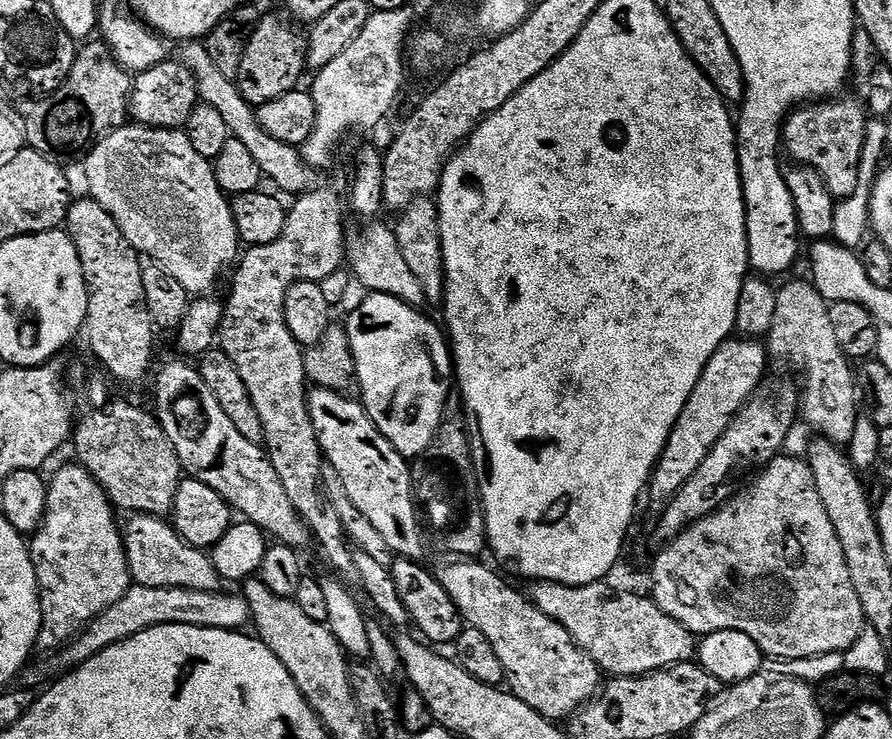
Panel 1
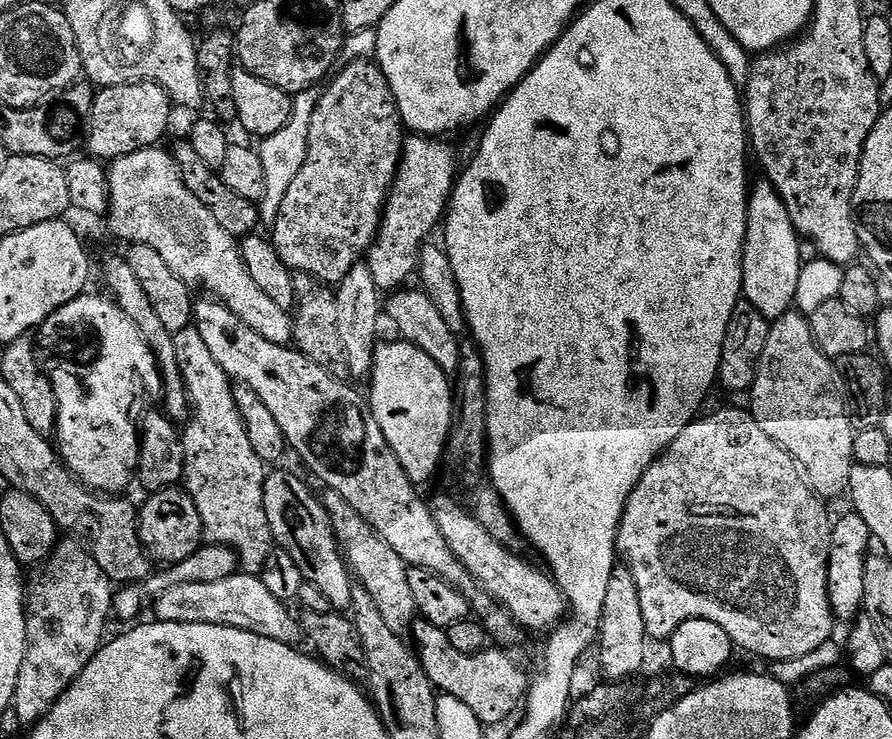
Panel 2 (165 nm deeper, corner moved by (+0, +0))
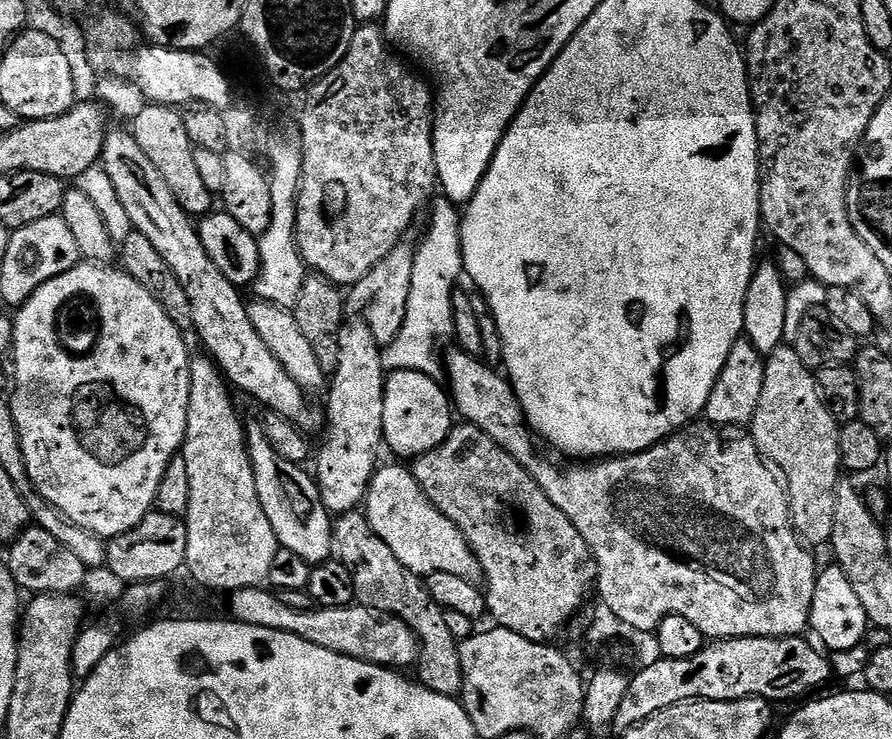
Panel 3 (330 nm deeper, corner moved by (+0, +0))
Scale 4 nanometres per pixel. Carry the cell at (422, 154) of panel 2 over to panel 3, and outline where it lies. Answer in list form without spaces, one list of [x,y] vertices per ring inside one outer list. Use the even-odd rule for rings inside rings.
[[[408,242],[397,244],[378,266],[370,270],[357,284],[351,285],[346,296],[346,308],[353,317],[359,318],[369,328],[377,343],[386,346],[394,342],[402,322],[406,318],[406,301],[410,298],[410,278],[414,278],[414,248]]]

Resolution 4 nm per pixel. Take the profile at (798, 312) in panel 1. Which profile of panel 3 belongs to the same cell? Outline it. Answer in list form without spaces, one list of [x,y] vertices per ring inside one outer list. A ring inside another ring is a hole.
[[[783,344],[779,348],[776,348],[775,351],[769,353],[765,359],[764,370],[765,374],[762,392],[760,394],[760,399],[758,399],[755,414],[748,426],[750,439],[754,441],[760,455],[778,469],[779,475],[782,477],[783,483],[786,485],[786,491],[788,493],[788,515],[792,518],[792,527],[795,528],[797,536],[799,536],[801,541],[808,546],[813,546],[812,544],[827,545],[829,541],[831,541],[832,531],[834,530],[834,502],[836,501],[836,486],[841,483],[842,480],[842,476],[840,476],[840,474],[842,475],[842,467],[839,454],[839,434],[841,429],[839,421],[833,418],[831,412],[825,406],[824,400],[821,398],[820,392],[817,390],[816,379],[813,371],[809,370],[802,360],[798,358],[797,352],[791,345]]]

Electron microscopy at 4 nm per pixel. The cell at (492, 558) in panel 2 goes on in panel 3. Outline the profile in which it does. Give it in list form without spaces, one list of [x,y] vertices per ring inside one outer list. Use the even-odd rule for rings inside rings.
[[[392,462],[377,467],[376,473],[368,483],[368,494],[362,505],[362,511],[368,517],[368,525],[372,533],[386,546],[390,546],[394,558],[406,566],[416,576],[427,578],[430,574],[441,572],[442,574],[458,574],[458,578],[464,578],[473,582],[481,579],[482,573],[478,558],[470,550],[462,530],[446,518],[426,498],[426,494],[418,486],[411,471],[403,468],[403,463]]]

